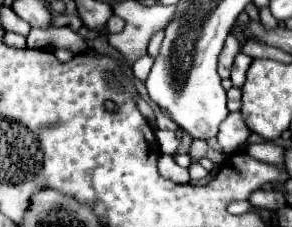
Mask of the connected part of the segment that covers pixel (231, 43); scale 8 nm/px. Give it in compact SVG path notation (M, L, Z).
M231 34L229 40L225 42L225 48L221 50L221 56L219 56L219 76L221 78L229 78L229 72L231 72L231 66L233 66L233 58L237 56L239 52L239 40Z

